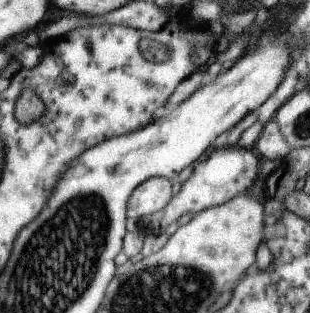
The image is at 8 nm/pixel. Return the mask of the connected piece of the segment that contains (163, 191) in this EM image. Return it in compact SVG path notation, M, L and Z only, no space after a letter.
M156 176L144 181L134 189L128 201L128 209L132 209L139 219L164 209L172 195L173 181Z

